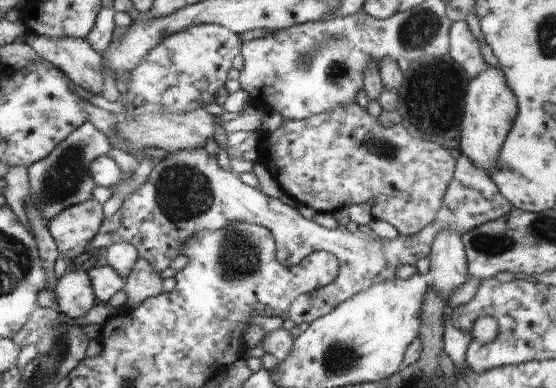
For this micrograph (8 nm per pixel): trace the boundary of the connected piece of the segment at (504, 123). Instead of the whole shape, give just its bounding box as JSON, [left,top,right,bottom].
[460,66,518,174]

